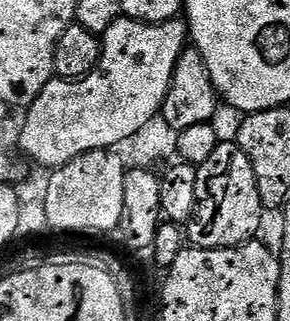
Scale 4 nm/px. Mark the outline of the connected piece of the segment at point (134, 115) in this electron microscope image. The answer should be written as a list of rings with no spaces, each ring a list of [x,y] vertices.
[[[118,18],[103,33],[101,43],[103,56],[90,74],[80,80],[52,79],[30,108],[26,109],[27,121],[19,132],[19,148],[33,163],[40,164],[46,170],[62,168],[87,152],[110,150],[117,142],[137,135],[151,118],[160,115],[173,82],[177,58],[181,58],[184,48],[188,47],[189,29],[179,18],[163,24],[145,24],[142,20]]]

